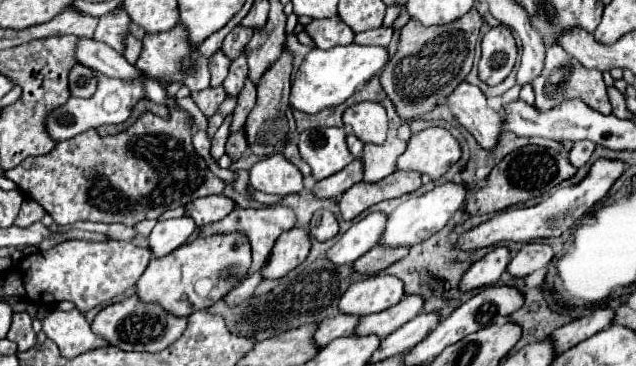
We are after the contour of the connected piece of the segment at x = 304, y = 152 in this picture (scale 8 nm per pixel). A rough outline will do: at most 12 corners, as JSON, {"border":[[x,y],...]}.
{"border":[[343,128],[299,134],[301,158],[315,180],[351,164]]}

